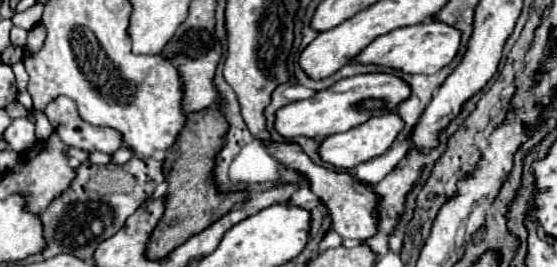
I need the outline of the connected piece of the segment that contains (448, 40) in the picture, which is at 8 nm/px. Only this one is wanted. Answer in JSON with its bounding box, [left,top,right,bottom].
[355,17,461,75]

